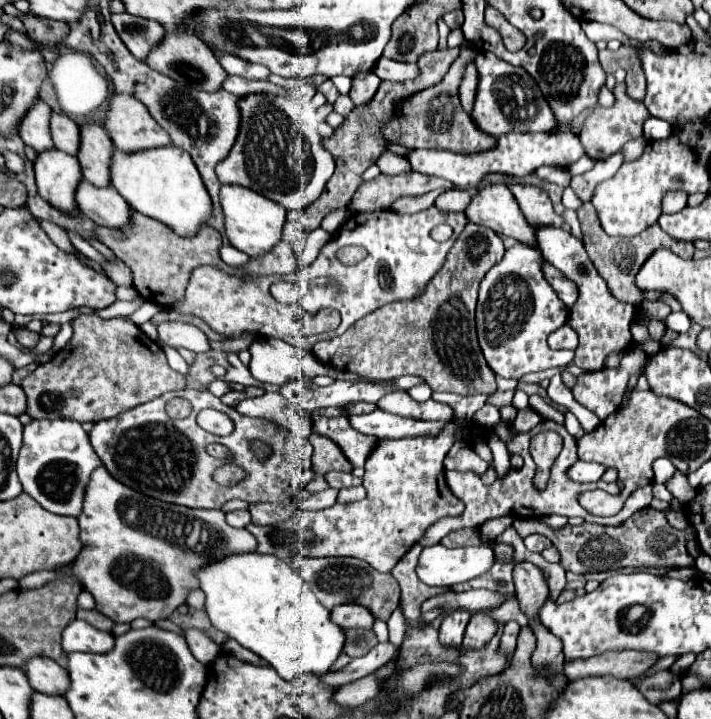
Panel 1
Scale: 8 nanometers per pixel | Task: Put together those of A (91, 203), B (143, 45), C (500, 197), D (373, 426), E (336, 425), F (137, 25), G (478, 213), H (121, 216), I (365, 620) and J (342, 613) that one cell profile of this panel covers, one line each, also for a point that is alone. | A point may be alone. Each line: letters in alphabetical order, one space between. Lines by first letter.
A H
B F
C G
D
E
I J

